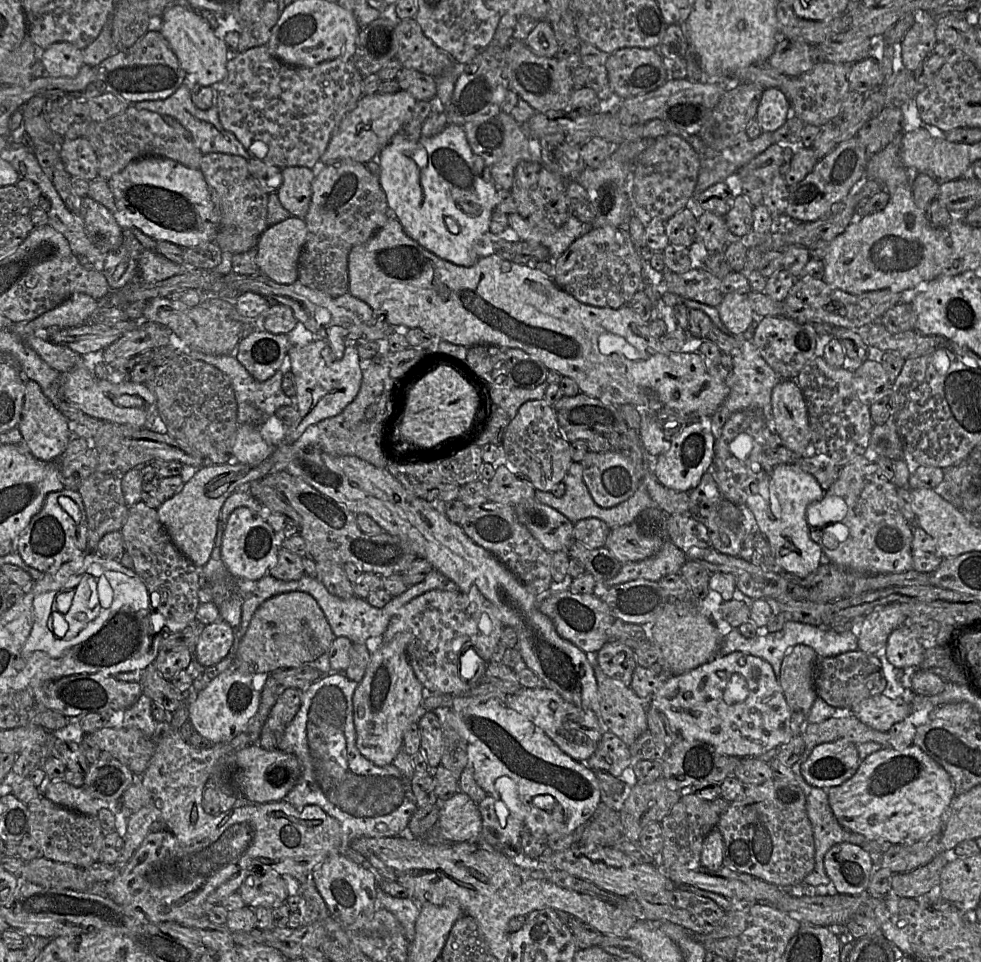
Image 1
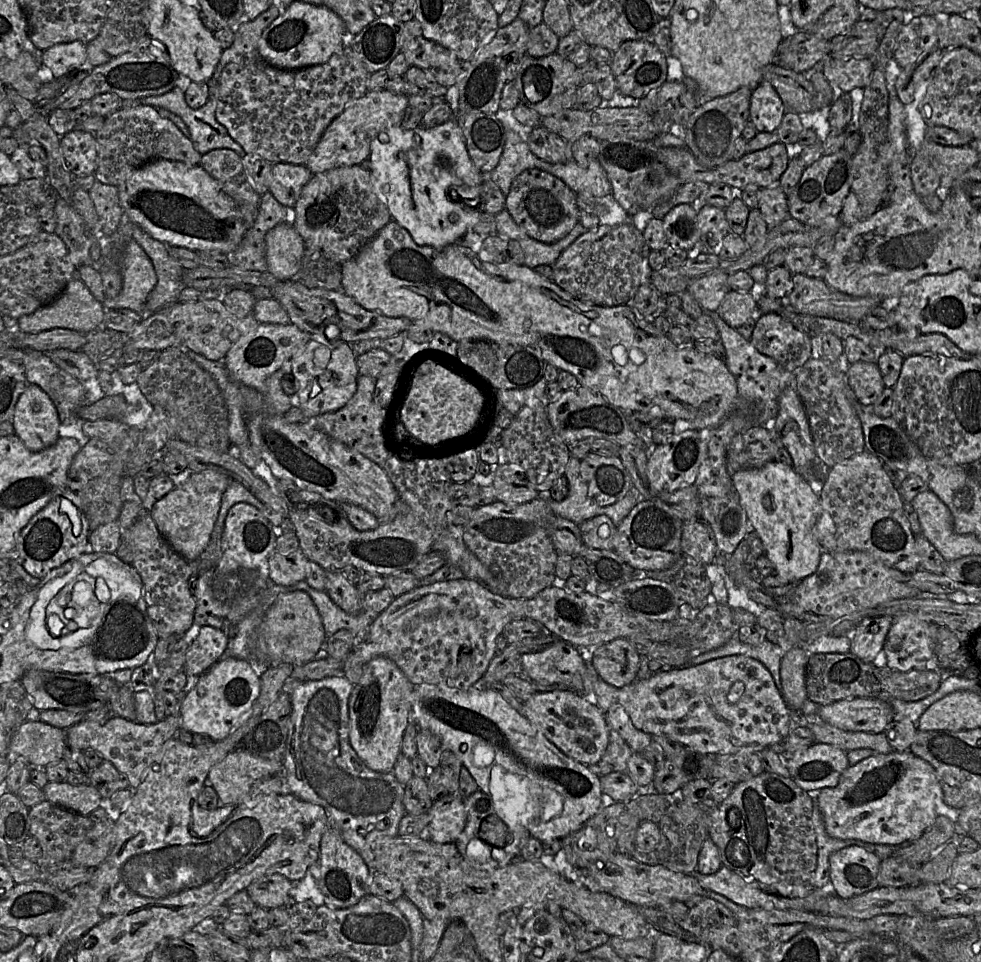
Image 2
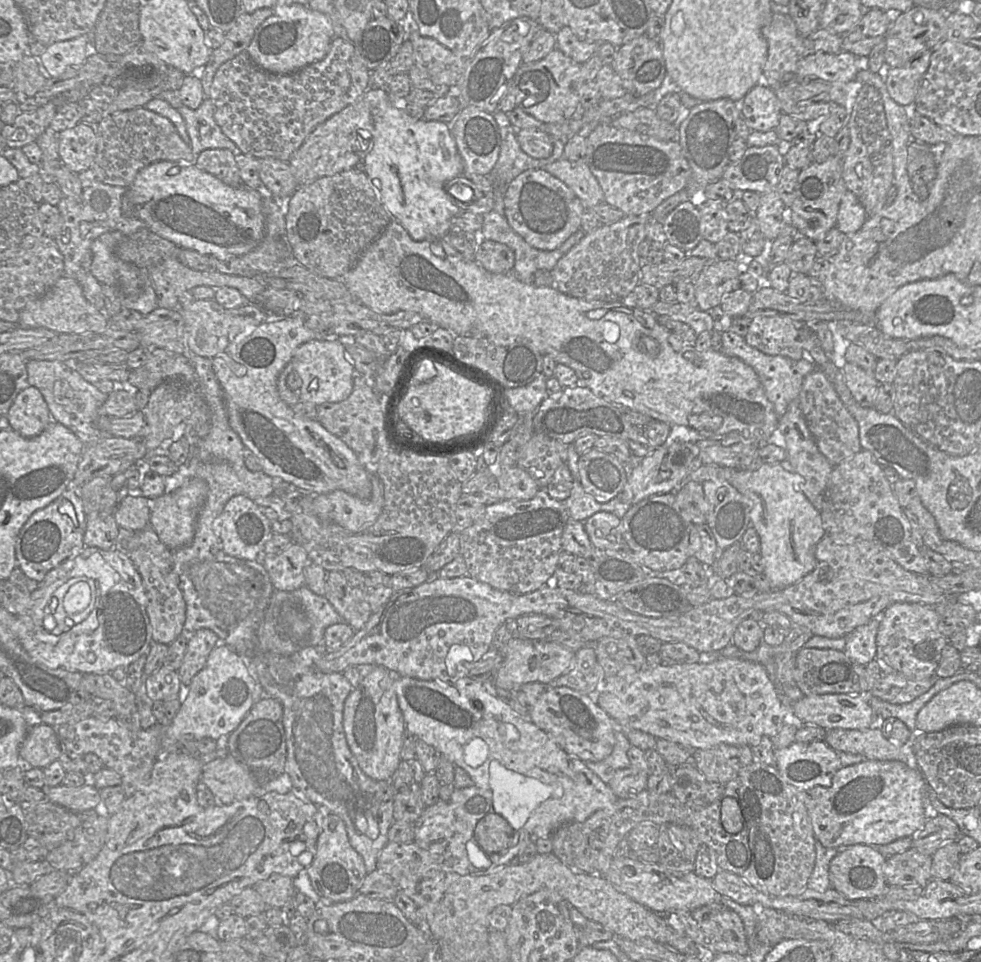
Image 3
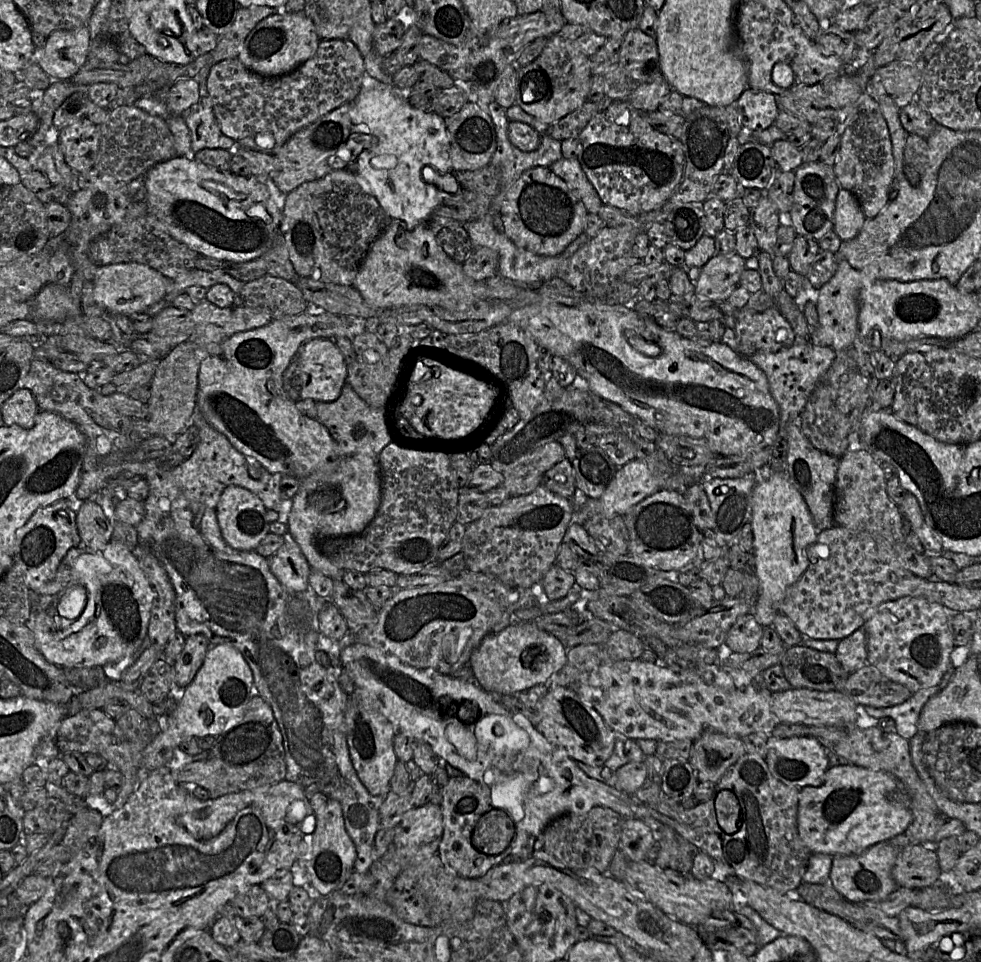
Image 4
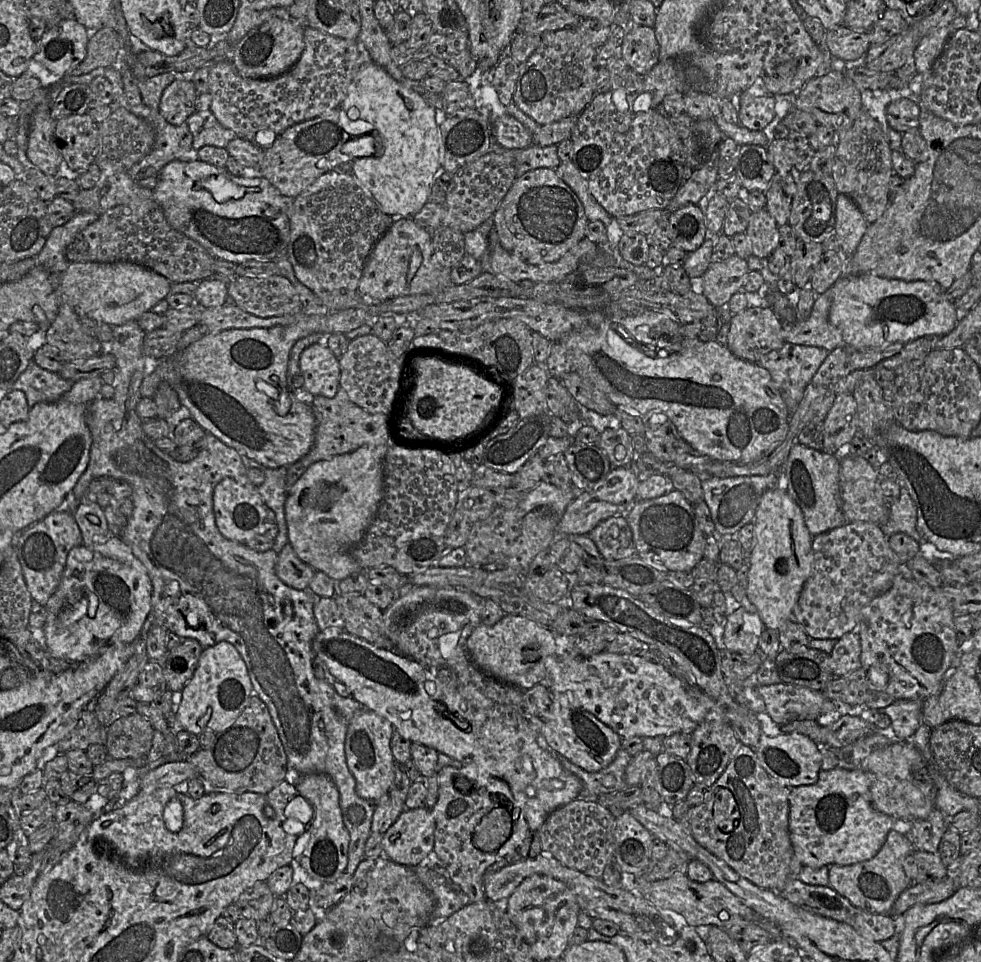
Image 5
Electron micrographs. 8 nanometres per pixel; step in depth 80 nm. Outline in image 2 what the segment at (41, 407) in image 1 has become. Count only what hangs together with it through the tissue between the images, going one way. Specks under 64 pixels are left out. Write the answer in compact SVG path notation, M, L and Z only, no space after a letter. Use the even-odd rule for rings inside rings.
M28 384L15 407L12 424L25 446L39 452L60 437L61 421L51 398L35 384Z

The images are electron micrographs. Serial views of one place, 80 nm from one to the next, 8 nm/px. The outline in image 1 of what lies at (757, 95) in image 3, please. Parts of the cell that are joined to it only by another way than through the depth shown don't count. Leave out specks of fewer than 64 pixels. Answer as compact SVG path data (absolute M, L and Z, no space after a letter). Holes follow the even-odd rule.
M766 88L755 117L762 131L773 134L790 116L790 102L786 94L780 88Z

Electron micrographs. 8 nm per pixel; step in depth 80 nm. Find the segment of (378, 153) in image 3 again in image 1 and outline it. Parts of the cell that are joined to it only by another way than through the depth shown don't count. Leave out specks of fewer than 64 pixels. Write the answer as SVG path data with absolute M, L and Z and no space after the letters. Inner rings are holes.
M448 124L443 129L443 131L436 136L420 137L418 140L408 140L402 136L399 136L399 134L395 134L392 137L390 143L381 150L377 157L377 161L380 166L380 173L378 175L379 183L383 193L385 194L392 217L395 217L401 223L406 234L422 247L442 259L445 259L458 266L470 267L474 265L479 259L478 244L481 241L482 237L489 232L491 215L495 211L496 207L498 188L492 179L490 167L485 164L484 160L481 157L474 154L472 149L470 148L462 126L456 124Z

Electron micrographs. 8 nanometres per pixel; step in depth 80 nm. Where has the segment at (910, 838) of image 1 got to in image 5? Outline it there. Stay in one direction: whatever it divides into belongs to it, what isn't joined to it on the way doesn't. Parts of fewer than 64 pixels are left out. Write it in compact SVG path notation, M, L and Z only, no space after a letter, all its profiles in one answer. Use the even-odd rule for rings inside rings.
M835 767L831 770L823 771L821 770L819 773L818 780L813 785L808 786L798 786L795 788L791 788L790 796L789 796L789 834L790 841L794 850L794 854L798 861L802 864L802 866L808 866L811 868L820 868L823 866L831 866L831 865L850 865L858 862L862 862L865 860L871 859L882 847L884 844L888 833L894 829L902 834L907 834L910 838L910 822L905 820L895 819L889 815L881 813L877 811L871 803L870 791L869 791L869 779L867 774L859 770L845 769L840 767Z

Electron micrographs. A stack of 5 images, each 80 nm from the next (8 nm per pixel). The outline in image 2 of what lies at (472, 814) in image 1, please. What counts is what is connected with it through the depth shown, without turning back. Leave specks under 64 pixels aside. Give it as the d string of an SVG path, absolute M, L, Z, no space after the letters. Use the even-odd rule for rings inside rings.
M450 794L434 802L428 811L430 823L425 837L438 844L455 843L466 825L466 809L464 798L459 794Z

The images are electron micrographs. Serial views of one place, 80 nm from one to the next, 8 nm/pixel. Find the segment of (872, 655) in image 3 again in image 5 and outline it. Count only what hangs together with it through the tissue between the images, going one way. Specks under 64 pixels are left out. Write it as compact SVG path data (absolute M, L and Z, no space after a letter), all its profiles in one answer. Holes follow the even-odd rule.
M857 631L843 635L829 654L834 677L848 675L861 668L861 643Z

